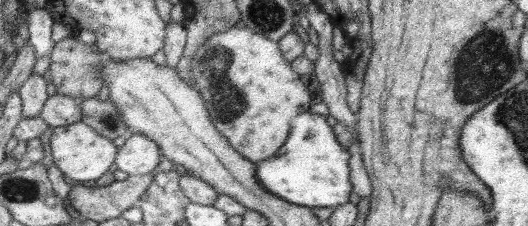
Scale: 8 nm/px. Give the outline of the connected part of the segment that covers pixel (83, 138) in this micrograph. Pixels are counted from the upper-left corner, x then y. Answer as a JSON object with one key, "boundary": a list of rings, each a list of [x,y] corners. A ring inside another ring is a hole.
{"boundary":[[[83,122],[71,123],[67,126],[53,128],[49,139],[53,162],[63,172],[65,177],[77,182],[98,180],[111,169],[118,155],[118,149],[113,140],[106,139],[89,125]]]}

